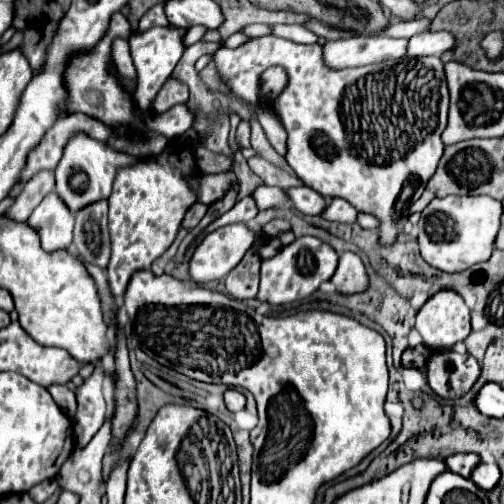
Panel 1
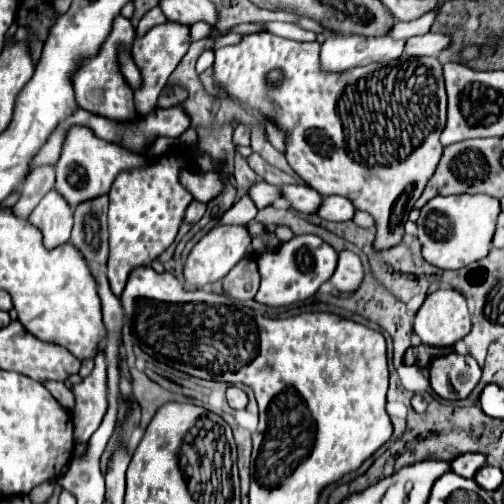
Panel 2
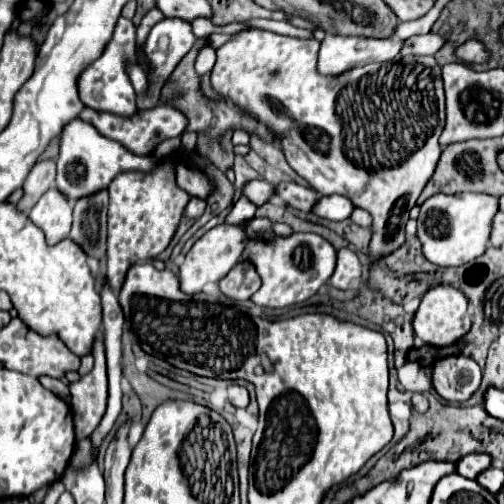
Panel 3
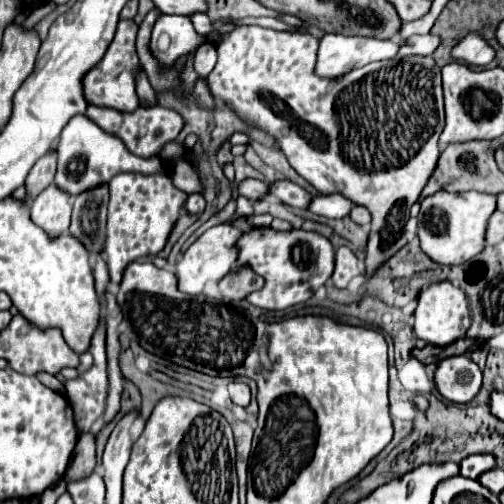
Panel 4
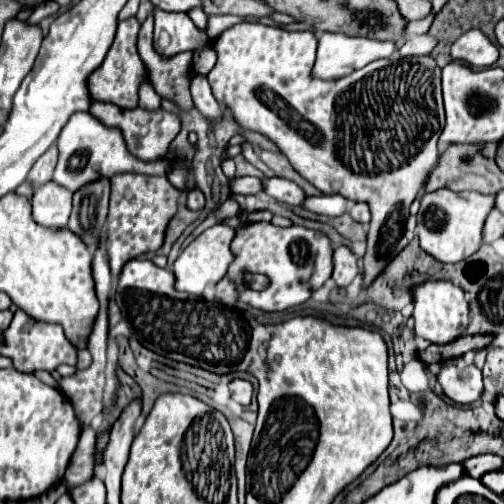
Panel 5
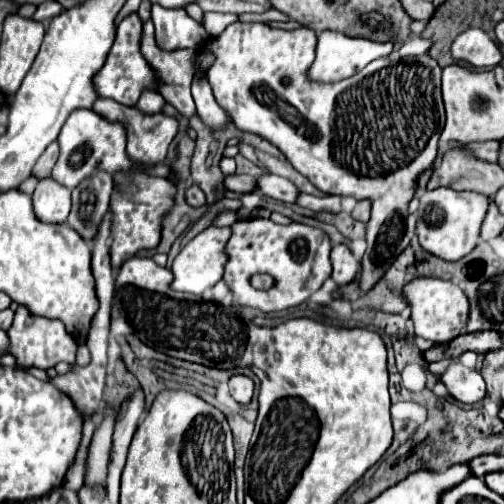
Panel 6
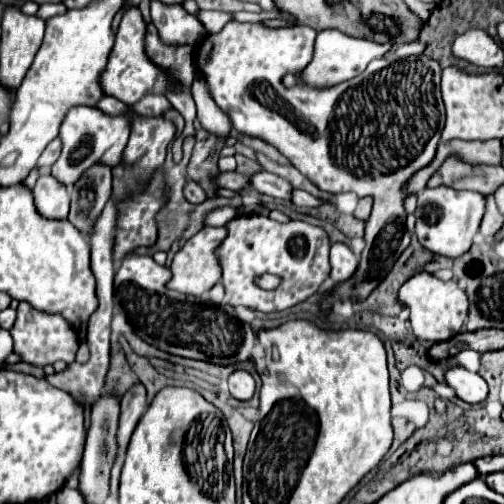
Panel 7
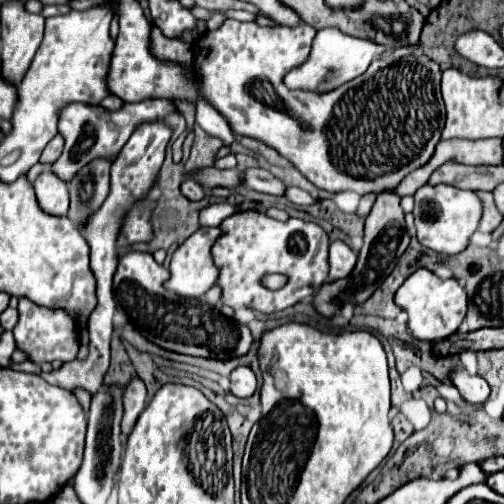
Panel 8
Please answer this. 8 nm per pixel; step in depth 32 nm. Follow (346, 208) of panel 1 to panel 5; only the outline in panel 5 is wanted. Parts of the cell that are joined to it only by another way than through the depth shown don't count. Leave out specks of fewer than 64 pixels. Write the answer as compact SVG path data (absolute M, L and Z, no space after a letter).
M338 194L332 196L306 196L302 200L302 206L316 214L328 214L328 216L340 216L346 212L346 200Z

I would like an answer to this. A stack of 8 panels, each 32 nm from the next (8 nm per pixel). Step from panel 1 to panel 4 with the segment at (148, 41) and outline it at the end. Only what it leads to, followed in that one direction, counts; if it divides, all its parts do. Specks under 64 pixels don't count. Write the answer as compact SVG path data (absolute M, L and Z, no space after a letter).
M160 12L152 30L150 50L164 66L170 66L178 56L196 50L204 42L208 42L208 38L194 30L188 16Z

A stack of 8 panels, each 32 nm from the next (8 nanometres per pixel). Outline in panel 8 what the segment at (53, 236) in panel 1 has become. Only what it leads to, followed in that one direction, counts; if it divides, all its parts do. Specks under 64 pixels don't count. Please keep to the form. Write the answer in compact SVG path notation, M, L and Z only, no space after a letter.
M52 170L42 172L34 182L36 198L46 212L64 216L68 212L68 184Z

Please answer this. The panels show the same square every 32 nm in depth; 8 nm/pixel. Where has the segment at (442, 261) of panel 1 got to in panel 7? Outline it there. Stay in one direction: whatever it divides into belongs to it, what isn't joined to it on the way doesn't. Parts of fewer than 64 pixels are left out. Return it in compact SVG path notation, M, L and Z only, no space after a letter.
M426 186L422 192L418 192L418 206L414 216L416 216L416 236L426 250L440 256L456 258L468 252L468 248L472 246L472 238L478 232L480 220L484 216L484 196L468 190L454 190L450 186L438 186L438 188Z

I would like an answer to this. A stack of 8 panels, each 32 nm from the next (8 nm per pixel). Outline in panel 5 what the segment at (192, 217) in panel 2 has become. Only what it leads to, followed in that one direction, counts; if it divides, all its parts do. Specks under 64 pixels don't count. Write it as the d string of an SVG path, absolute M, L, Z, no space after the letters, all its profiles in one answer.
M200 188L186 190L186 204L192 210L202 210L204 208L204 194L200 192Z

